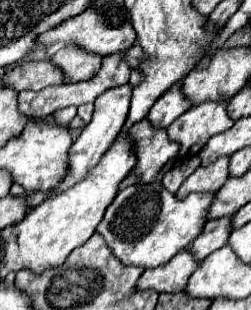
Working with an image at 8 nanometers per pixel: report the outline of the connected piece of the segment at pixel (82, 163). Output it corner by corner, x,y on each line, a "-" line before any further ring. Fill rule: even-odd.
121,85
117,89
109,89
109,91
105,91
103,95
99,95
95,99
95,113
93,113
91,123
85,125
83,133
79,135
79,139
69,149
69,167
71,169
69,169
65,181
53,191
47,191
47,193
35,191
35,193
31,193
29,195
29,207
35,207
41,201
45,201
45,197
49,197
49,193
53,195
57,191
63,191
63,189
71,187
73,183
79,183
85,177
85,173
89,173
89,169
97,165
99,157
105,153
105,149
111,147
111,141
115,141
115,137
119,135
119,131
121,131
121,127
123,127
123,123
127,119
127,113
129,113
129,101
131,101
131,85

